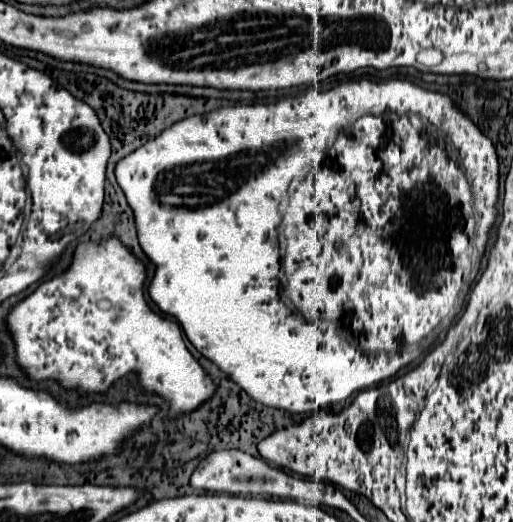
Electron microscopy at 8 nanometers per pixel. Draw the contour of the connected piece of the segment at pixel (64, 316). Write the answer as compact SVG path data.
M114 237L110 239L104 239L100 243L80 243L76 247L76 253L74 253L74 261L72 261L72 267L64 273L64 275L58 275L46 283L42 283L30 297L26 297L24 301L20 301L8 315L8 327L14 335L14 341L16 341L16 359L18 359L18 365L36 381L40 379L60 379L64 387L68 389L80 389L80 391L106 391L110 387L110 383L114 383L116 379L122 379L126 377L128 373L136 373L138 379L140 379L140 385L146 389L146 391L152 391L152 393L158 393L162 397L168 399L170 403L170 417L174 417L176 413L188 413L192 409L196 409L200 403L204 403L206 399L210 399L214 395L214 389L216 385L206 377L204 369L200 367L200 363L192 357L192 353L186 349L184 345L184 339L182 339L182 331L180 331L180 325L176 321L170 321L170 319L164 319L160 315L156 315L154 311L150 311L144 295L142 295L142 283L144 283L144 277L146 277L146 269L144 265L122 245L118 243Z

